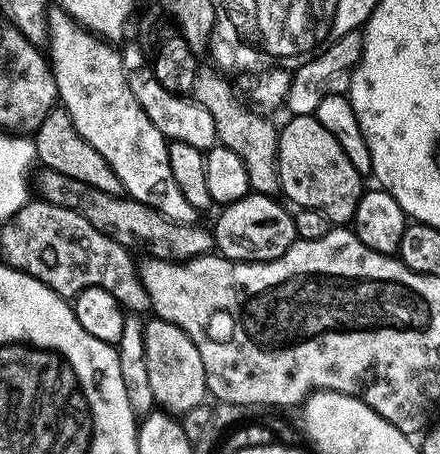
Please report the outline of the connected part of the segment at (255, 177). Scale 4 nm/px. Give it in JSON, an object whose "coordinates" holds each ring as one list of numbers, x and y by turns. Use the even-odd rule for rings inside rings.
{"coordinates":[[199,72,192,90,193,100,212,115,212,120,216,123,218,141,227,145,232,151,236,151,240,159,244,159,251,190,255,193,277,194,280,186,278,184,278,129,276,125,273,125,268,118,261,117,261,115,266,115,259,112,257,108,249,104,246,106,238,98,237,91,222,78,225,76,221,72,213,72]]}

